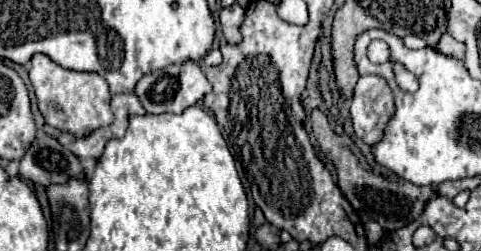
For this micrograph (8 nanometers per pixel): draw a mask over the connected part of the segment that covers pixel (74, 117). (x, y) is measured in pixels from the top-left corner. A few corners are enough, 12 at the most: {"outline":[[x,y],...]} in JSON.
{"outline":[[31,57],[29,79],[51,127],[89,135],[113,121],[101,75]]}

